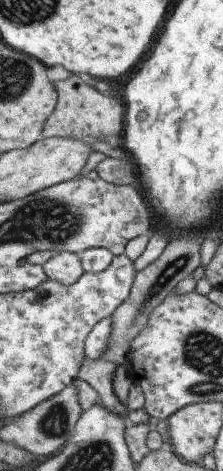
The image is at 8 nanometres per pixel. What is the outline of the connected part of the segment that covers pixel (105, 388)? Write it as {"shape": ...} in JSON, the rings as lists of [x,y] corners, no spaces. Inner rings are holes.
{"shape":[[[84,357],[84,368],[80,368],[80,380],[88,383],[96,391],[101,407],[121,419],[126,419],[126,408],[112,390],[112,378],[117,366],[110,360],[90,360]]]}

